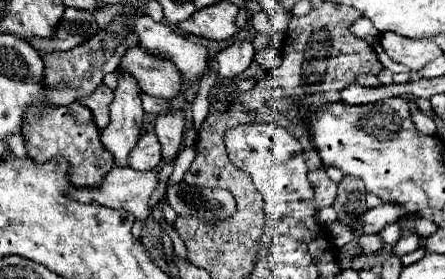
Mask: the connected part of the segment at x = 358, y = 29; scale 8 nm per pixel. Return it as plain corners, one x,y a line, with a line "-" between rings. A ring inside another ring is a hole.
363,17
353,23
351,33
357,35
357,37
361,37
361,39
365,39
365,41
369,41
369,43
375,43
375,41
379,39
379,35
381,35
381,33
373,27
373,23
369,23
369,19
363,19

